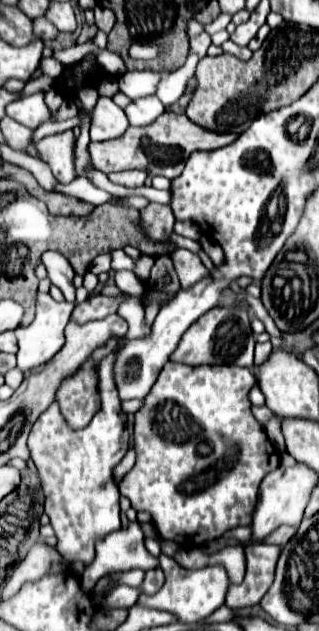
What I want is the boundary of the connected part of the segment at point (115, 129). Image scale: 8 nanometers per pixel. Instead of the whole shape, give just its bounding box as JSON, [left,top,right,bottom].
[90,97,128,141]

